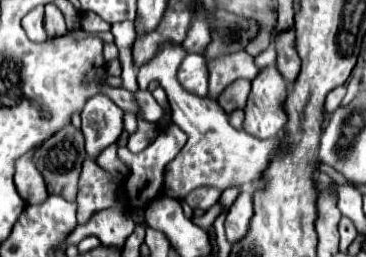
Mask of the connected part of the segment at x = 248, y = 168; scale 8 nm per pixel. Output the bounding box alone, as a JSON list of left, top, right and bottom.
[137,41,283,199]

